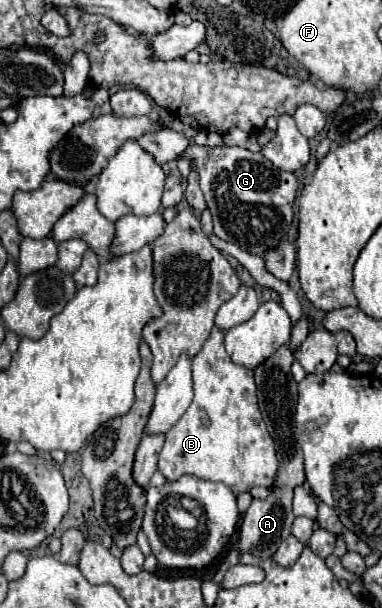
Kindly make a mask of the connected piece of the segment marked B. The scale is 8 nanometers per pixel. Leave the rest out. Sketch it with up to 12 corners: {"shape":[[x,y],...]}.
{"shape":[[210,332],[194,400],[166,432],[158,470],[272,486],[274,440],[254,372]]}

